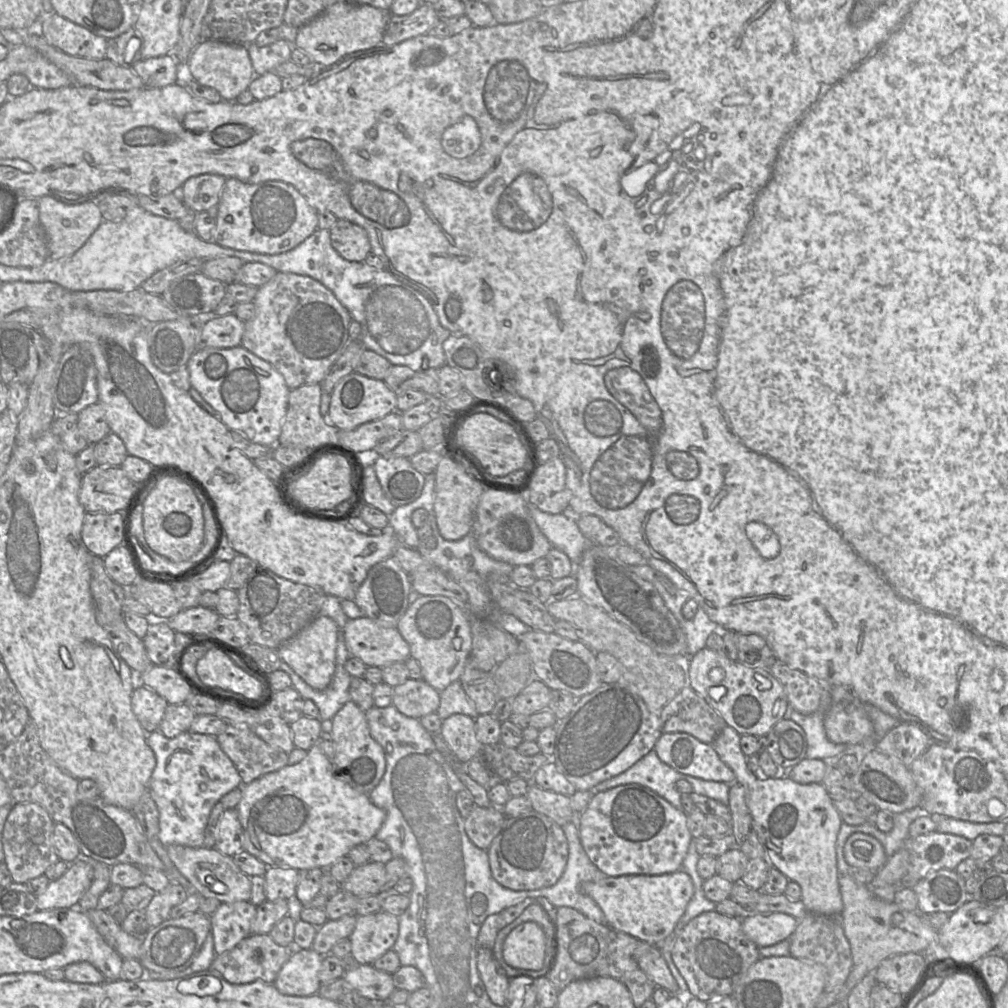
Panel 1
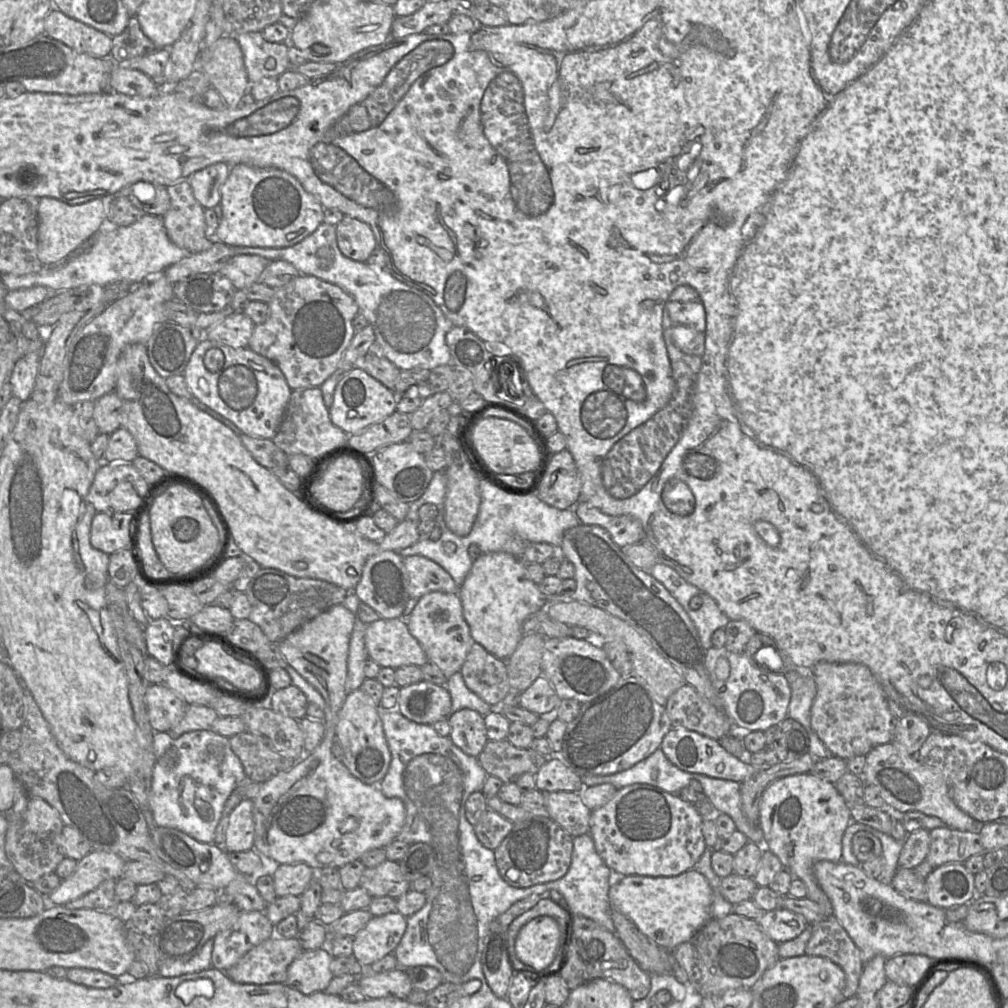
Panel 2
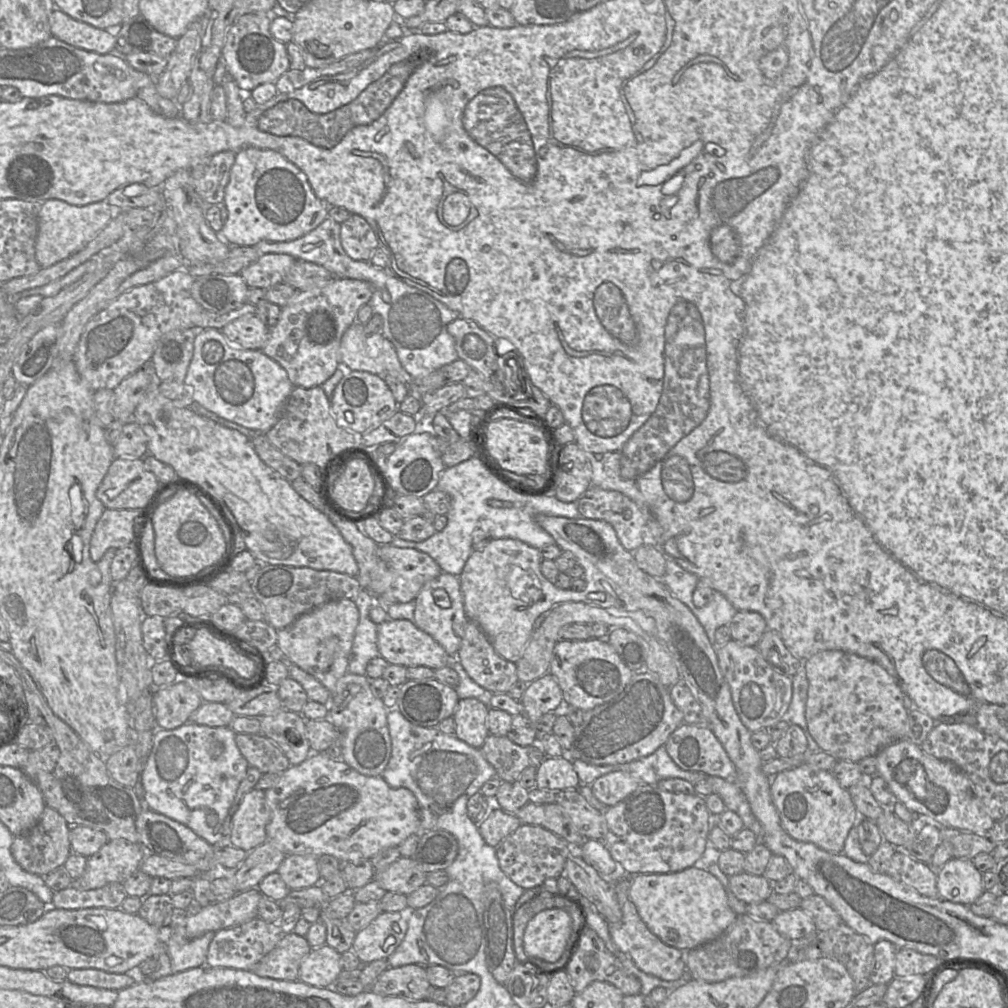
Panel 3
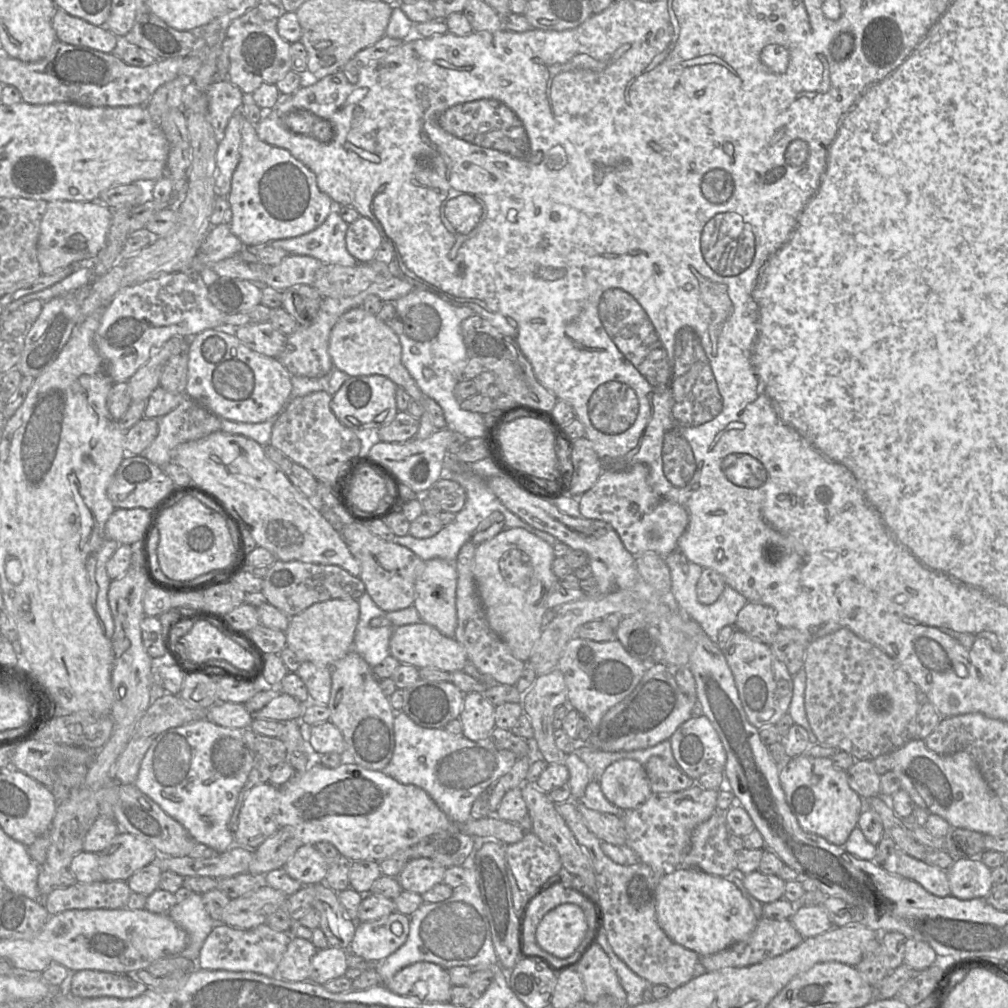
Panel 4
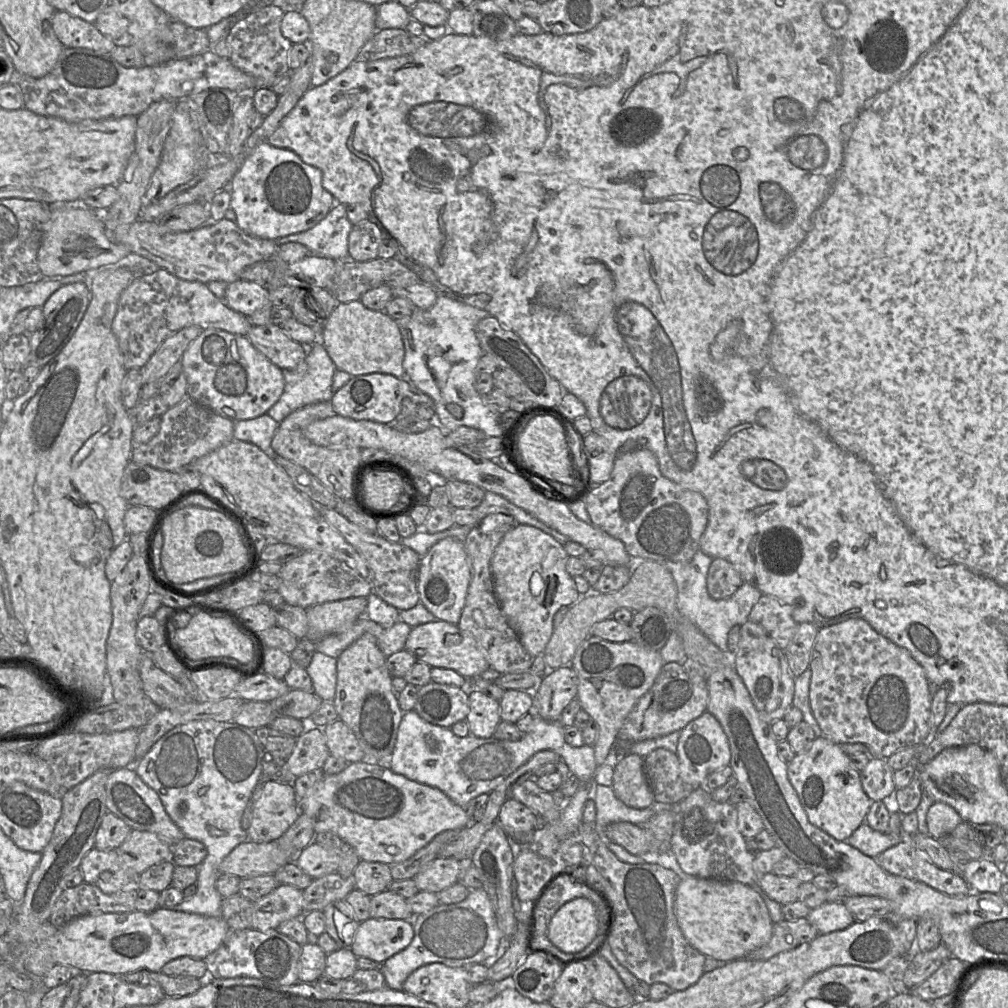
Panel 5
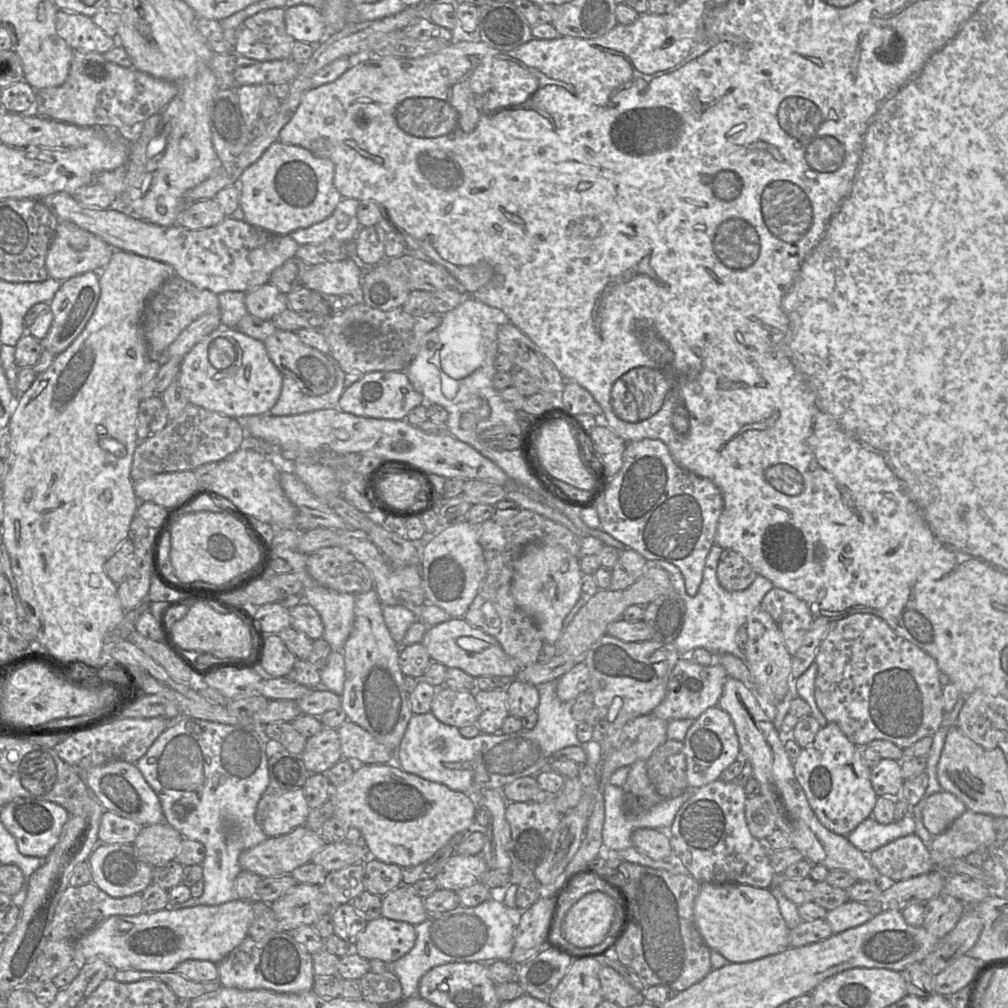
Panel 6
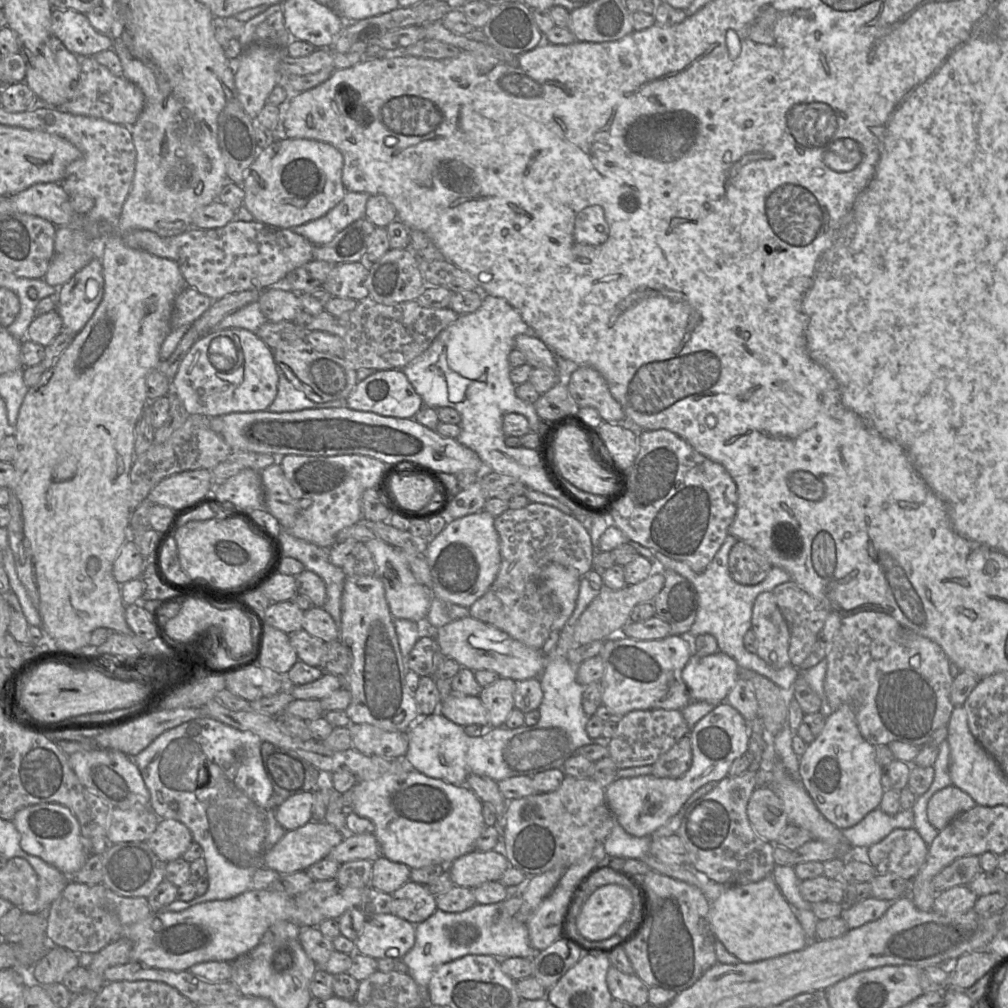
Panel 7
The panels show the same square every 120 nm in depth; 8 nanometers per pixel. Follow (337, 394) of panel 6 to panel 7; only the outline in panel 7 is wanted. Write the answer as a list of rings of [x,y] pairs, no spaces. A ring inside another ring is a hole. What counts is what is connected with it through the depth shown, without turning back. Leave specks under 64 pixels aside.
[[[279,367],[278,376],[278,392],[274,401],[267,409],[270,412],[290,412],[306,408],[335,408],[346,406],[345,400],[316,403],[310,400],[302,391],[296,389]]]

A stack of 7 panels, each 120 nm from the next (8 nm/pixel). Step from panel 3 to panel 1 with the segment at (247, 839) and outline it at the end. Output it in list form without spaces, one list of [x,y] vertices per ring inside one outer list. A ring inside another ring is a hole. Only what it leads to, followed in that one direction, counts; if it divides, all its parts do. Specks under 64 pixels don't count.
[[[235,808],[223,812],[218,824],[216,844],[213,848],[231,857],[243,850],[242,826]]]

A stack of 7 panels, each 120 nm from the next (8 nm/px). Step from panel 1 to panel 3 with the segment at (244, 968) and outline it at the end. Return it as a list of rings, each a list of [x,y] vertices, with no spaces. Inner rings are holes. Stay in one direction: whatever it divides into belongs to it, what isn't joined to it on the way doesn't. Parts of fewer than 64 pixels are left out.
[[[286,934],[250,971],[260,977],[296,981],[300,964],[312,949],[305,937]]]

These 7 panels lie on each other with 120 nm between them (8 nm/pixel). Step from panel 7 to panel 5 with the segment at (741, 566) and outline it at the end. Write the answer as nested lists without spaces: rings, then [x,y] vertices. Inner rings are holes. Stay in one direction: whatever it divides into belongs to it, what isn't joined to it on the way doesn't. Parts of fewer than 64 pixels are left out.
[[[714,558],[707,573],[707,591],[711,598],[721,600],[733,595],[744,583],[737,569],[723,558]]]

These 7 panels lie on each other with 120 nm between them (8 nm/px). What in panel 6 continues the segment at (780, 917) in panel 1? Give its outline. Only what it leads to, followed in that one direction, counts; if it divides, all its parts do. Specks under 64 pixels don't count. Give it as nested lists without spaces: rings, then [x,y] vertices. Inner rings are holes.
[[[851,901],[827,911],[824,919],[829,923],[833,934],[859,926],[874,917],[865,903]]]

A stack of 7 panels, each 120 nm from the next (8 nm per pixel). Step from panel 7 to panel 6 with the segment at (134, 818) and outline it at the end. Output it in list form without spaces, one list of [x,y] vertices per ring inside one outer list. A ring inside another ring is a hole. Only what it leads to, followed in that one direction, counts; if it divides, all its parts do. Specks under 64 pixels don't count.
[[[104,811],[99,831],[99,844],[133,844],[143,826],[111,811]]]

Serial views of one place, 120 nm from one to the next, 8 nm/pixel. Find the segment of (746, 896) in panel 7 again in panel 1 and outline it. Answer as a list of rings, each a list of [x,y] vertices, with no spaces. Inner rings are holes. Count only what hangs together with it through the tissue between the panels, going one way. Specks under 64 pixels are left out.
[[[676,871],[661,875],[605,876],[598,881],[584,882],[581,885],[581,892],[591,897],[598,904],[605,915],[606,924],[611,928],[655,945],[664,940],[674,930],[694,894],[694,885],[687,873]]]

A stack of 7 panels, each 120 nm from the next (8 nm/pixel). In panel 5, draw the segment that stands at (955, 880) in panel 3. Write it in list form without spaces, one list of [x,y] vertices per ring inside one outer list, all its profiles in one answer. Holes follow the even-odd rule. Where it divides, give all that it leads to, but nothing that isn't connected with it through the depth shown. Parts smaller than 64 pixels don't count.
[[[971,859],[961,875],[972,892],[999,893],[1004,884],[1002,869],[992,859]]]

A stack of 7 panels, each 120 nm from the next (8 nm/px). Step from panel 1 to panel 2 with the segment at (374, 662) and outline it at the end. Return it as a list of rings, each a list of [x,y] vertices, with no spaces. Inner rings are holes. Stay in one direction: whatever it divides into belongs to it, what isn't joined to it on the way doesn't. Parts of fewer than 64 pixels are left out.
[[[380,618],[367,624],[365,646],[369,657],[380,667],[394,669],[406,665],[421,667],[429,661],[417,639],[409,632],[407,621],[404,618]]]

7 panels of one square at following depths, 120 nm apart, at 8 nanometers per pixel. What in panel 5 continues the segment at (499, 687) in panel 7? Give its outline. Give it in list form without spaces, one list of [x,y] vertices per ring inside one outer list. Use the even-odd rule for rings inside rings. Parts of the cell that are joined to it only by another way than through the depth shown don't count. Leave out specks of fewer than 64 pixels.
[[[475,688],[469,689],[470,711],[465,721],[470,734],[479,738],[491,738],[501,721],[500,701]]]

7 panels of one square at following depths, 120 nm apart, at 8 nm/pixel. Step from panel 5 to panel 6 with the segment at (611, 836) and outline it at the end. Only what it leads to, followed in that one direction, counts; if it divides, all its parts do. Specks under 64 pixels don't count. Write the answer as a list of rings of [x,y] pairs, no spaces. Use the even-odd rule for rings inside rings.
[[[651,828],[636,829],[631,835],[633,847],[653,860],[665,860],[672,852],[669,833]]]

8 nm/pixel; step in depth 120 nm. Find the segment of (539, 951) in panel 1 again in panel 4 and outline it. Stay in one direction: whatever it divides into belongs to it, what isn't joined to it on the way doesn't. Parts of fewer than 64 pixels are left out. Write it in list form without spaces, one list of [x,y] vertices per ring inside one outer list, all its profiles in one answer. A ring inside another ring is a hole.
[[[565,903],[550,910],[536,928],[535,938],[530,932],[529,942],[551,956],[570,957],[588,933],[588,923],[583,910],[576,904]]]

